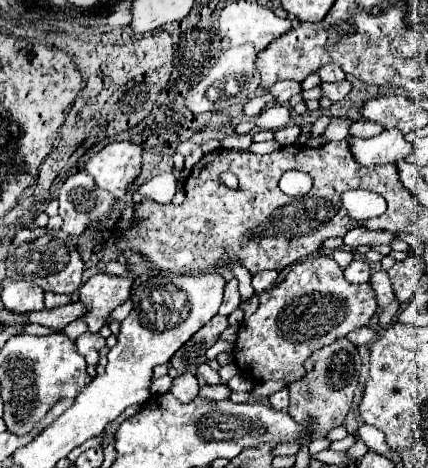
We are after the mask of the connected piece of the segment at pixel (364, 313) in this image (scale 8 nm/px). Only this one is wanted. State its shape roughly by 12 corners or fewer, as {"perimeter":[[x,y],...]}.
{"perimeter":[[310,256],[240,324],[238,370],[296,382],[322,346],[366,326],[370,284]]}

